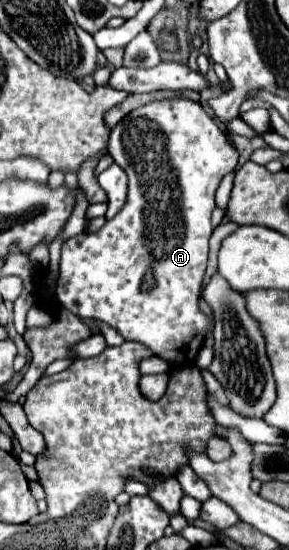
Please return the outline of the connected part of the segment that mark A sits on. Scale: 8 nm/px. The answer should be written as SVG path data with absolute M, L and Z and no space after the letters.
M170 98L170 100L156 100L152 104L144 104L140 108L136 108L134 112L130 112L128 116L124 116L124 120L120 120L120 124L116 124L110 130L110 140L108 140L108 154L114 158L114 162L128 174L128 196L126 196L126 204L122 206L122 210L108 220L98 232L90 234L90 232L82 232L74 238L68 238L62 244L62 258L60 258L60 276L58 276L58 288L56 288L56 298L60 298L60 304L70 310L72 314L90 314L86 318L98 318L106 324L110 324L114 330L118 330L118 334L124 340L134 340L144 344L154 356L166 360L172 368L180 368L180 366L188 366L192 364L192 360L196 358L198 350L204 344L206 334L212 328L212 320L200 310L198 300L200 300L200 290L202 290L202 278L206 272L206 262L208 262L208 238L212 234L212 224L210 224L210 214L214 210L214 192L220 184L220 180L238 164L238 152L226 142L224 132L218 128L218 124L204 112L204 108L200 106L200 102L192 102L186 98Z

